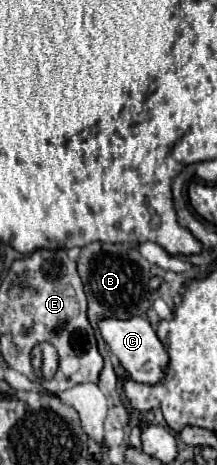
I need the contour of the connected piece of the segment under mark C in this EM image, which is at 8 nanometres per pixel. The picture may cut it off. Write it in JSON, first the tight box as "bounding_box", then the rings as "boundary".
{"bounding_box":[98,317,168,383],"boundary":[[[106,317],[106,319],[98,321],[98,327],[100,327],[102,339],[110,345],[112,353],[120,359],[122,367],[130,373],[130,377],[134,381],[156,383],[158,379],[162,379],[164,369],[168,365],[168,353],[146,317],[130,317],[130,319]]]}

